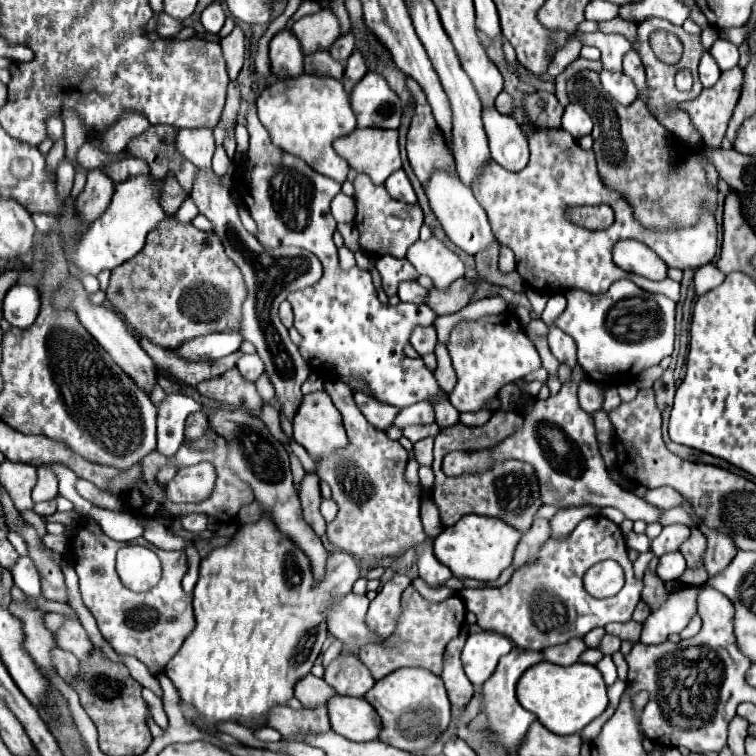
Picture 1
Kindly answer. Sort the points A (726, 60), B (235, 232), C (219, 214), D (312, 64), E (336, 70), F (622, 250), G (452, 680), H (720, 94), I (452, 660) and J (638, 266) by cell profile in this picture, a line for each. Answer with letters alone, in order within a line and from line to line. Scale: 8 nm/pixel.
A
B C
D E
F J
G I
H

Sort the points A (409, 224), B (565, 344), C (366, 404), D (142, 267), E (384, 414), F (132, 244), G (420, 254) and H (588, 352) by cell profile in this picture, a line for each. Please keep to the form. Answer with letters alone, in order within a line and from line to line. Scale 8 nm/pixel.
A
B
C E
D
F
G
H

